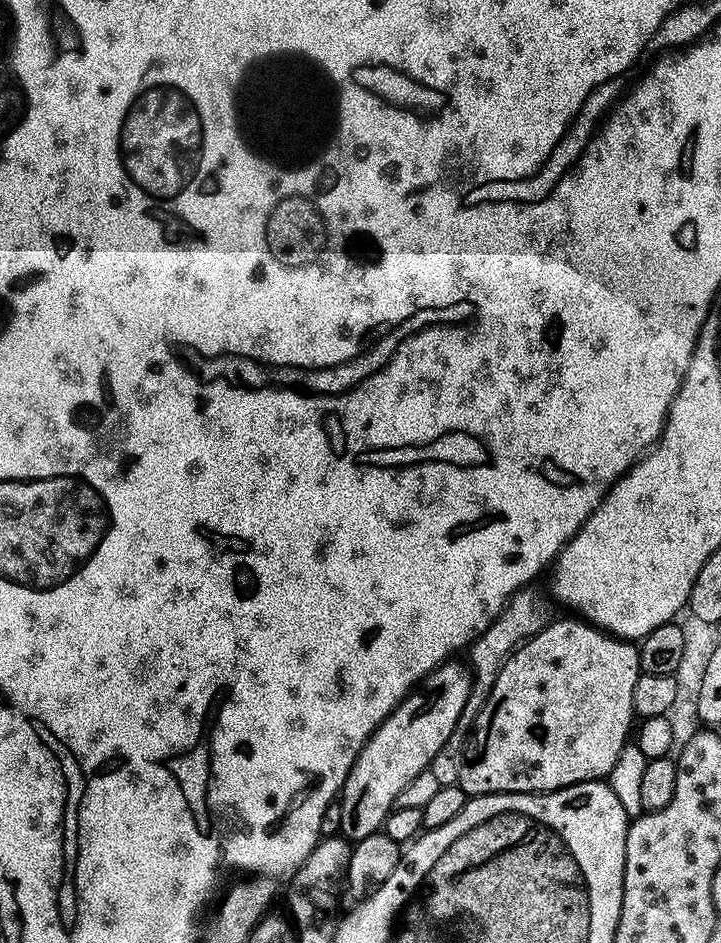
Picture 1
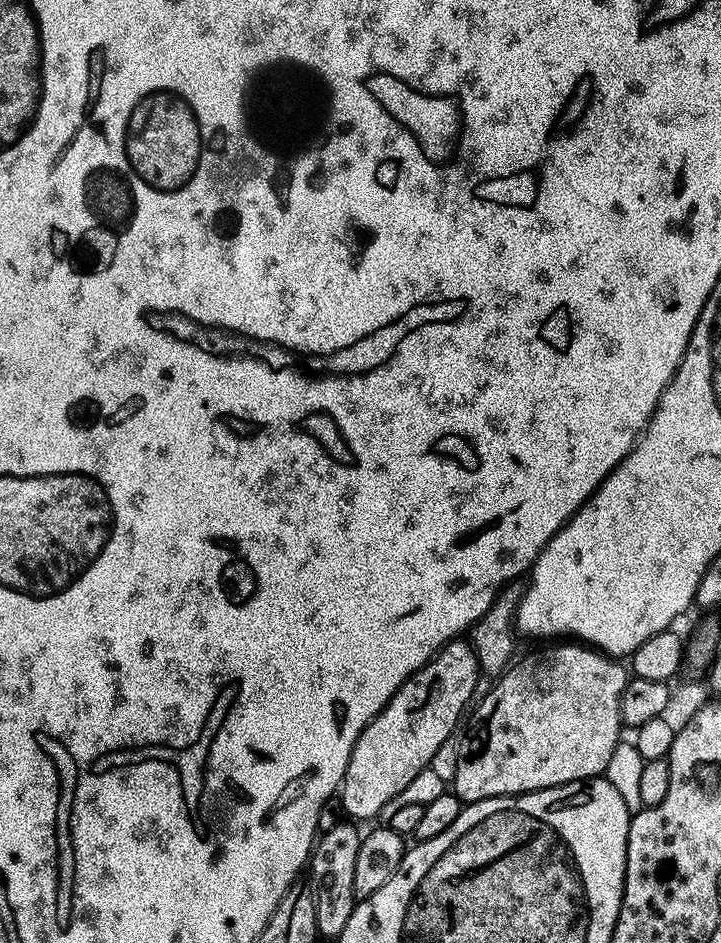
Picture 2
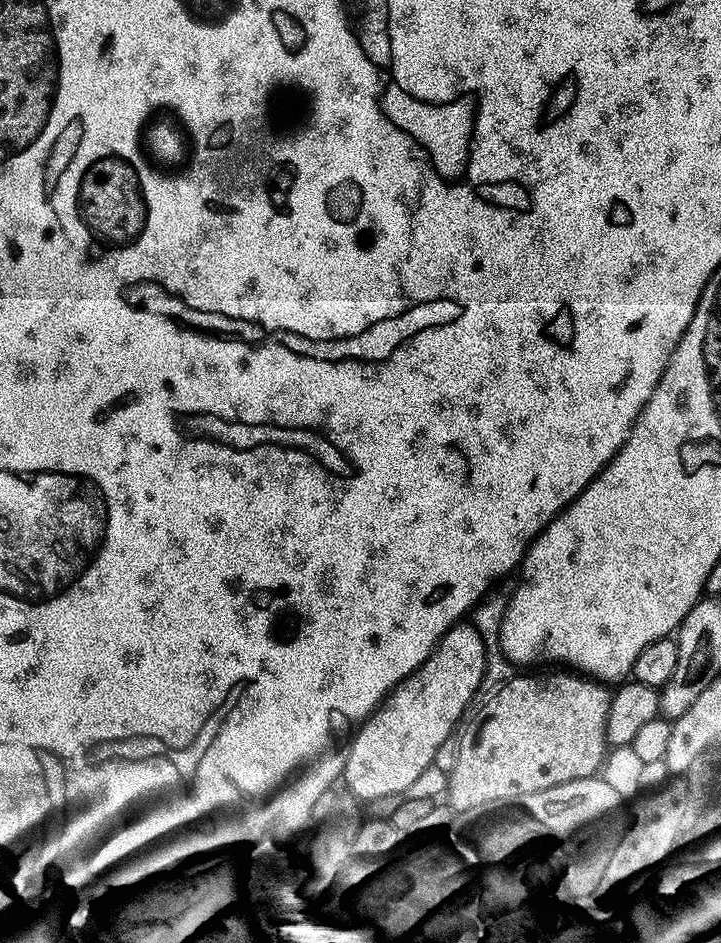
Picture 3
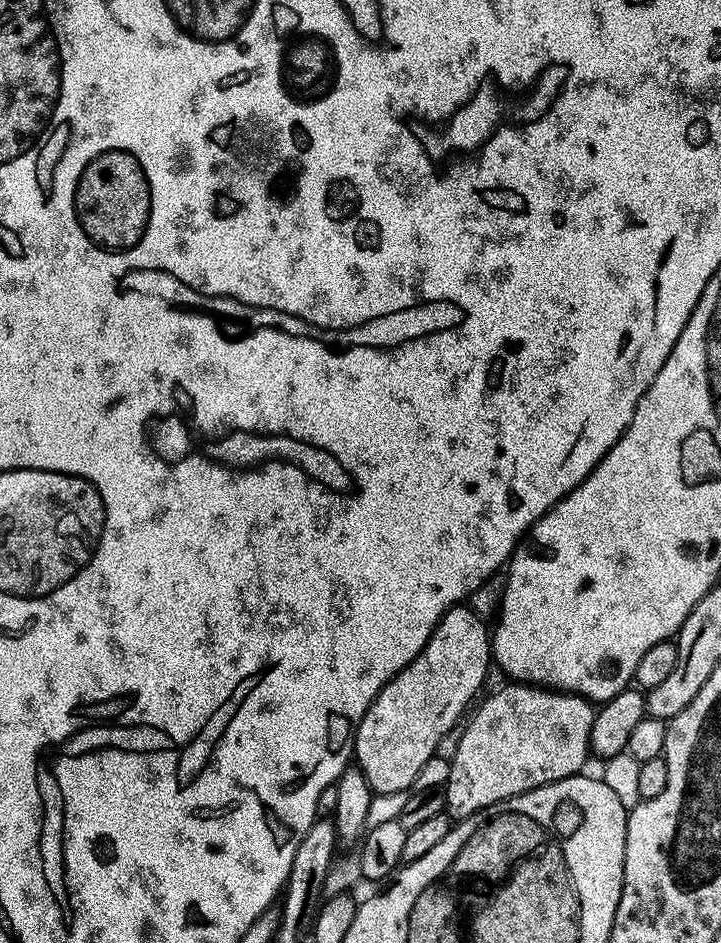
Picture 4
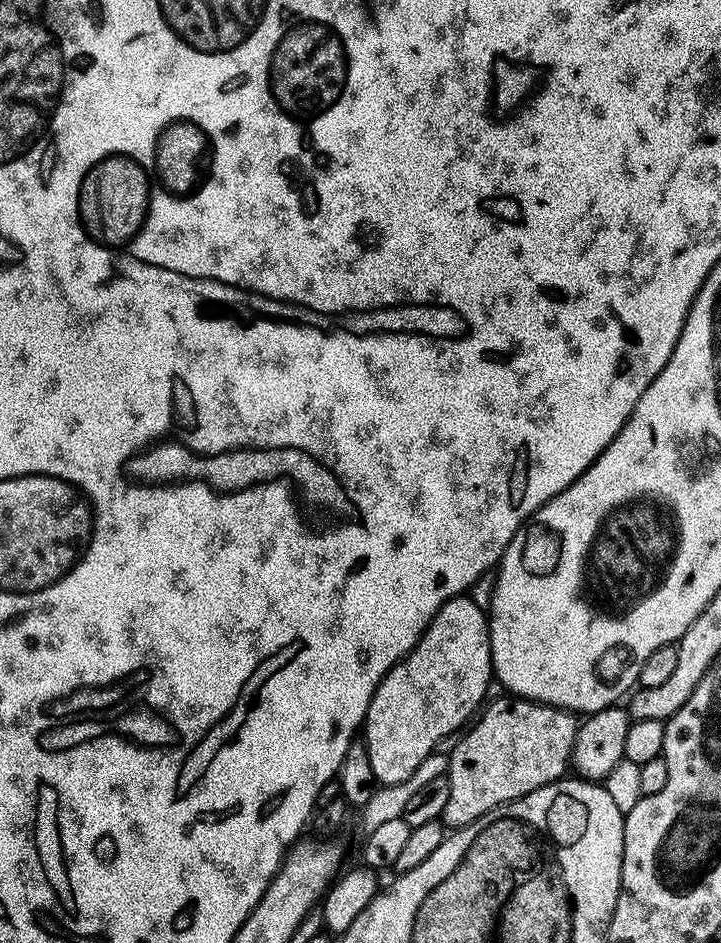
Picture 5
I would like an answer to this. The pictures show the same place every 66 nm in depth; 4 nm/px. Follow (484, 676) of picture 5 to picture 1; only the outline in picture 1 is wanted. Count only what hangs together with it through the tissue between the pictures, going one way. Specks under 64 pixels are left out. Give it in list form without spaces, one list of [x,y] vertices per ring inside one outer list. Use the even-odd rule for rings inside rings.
[[[445,662],[424,677],[419,687],[404,697],[404,701],[382,721],[365,742],[364,749],[358,754],[354,766],[348,771],[348,777],[344,779],[344,787],[338,793],[338,803],[342,810],[339,835],[345,840],[355,842],[381,831],[389,812],[396,807],[398,794],[402,794],[402,790],[406,790],[406,786],[410,786],[410,782],[414,782],[418,774],[429,771],[438,750],[442,750],[442,746],[446,746],[446,742],[451,738],[472,684],[471,671],[464,664],[463,668],[460,664],[452,663]]]

